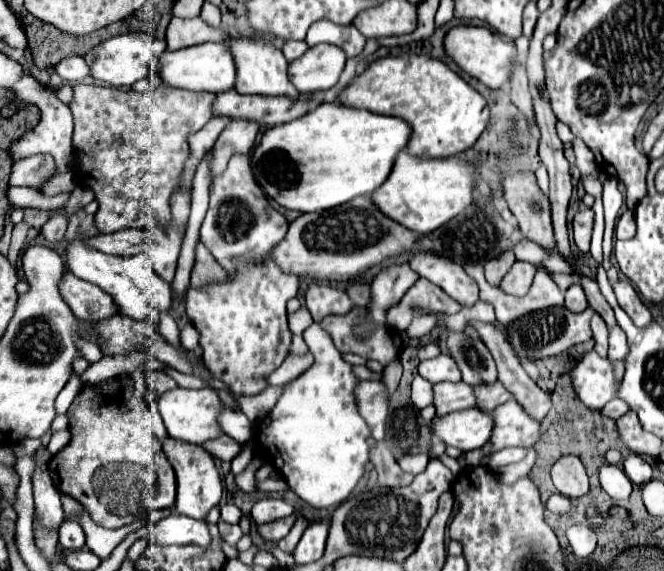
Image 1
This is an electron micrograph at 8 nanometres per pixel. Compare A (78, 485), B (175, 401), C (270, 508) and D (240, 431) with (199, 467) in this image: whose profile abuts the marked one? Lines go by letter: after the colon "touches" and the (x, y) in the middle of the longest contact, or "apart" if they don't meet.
A: touches (174, 473)
B: touches (183, 440)
C: apart
D: apart

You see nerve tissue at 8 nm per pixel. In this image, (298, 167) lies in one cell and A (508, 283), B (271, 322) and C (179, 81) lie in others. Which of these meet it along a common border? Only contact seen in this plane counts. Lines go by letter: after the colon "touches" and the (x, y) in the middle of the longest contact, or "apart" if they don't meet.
A: apart
B: touches (255, 179)
C: apart

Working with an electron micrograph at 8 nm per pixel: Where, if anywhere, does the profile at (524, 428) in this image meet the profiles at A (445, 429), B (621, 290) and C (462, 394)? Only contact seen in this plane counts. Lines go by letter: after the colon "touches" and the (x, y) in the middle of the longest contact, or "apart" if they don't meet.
A: touches (490, 436)
B: apart
C: apart

